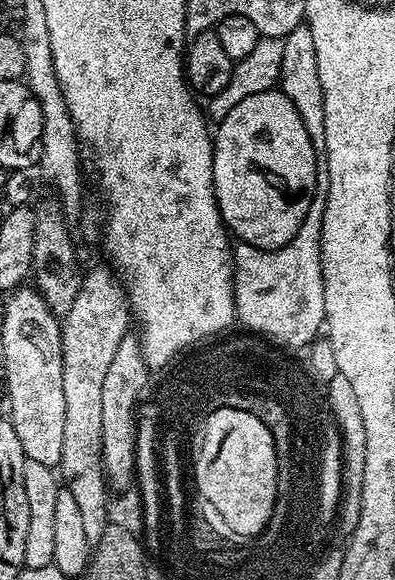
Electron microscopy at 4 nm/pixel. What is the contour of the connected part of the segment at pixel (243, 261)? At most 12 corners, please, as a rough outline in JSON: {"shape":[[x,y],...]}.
{"shape":[[283,37],[279,91],[310,134],[316,195],[286,246],[232,249],[236,320],[281,349],[324,323],[330,170],[318,50]]}

